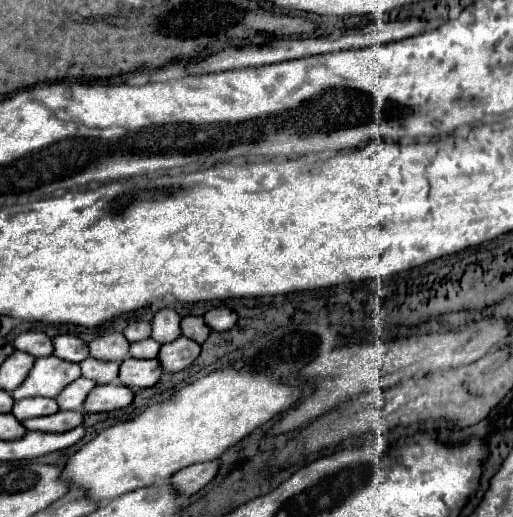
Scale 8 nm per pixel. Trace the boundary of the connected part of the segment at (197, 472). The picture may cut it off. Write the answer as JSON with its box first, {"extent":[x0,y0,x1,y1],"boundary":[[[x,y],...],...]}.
{"extent":[170,459,220,495],"boundary":[[[218,459],[206,461],[206,463],[196,463],[196,465],[190,465],[182,471],[178,471],[176,475],[172,475],[170,483],[180,495],[192,495],[192,493],[200,491],[202,487],[206,487],[216,477],[218,469],[220,469]]]}

